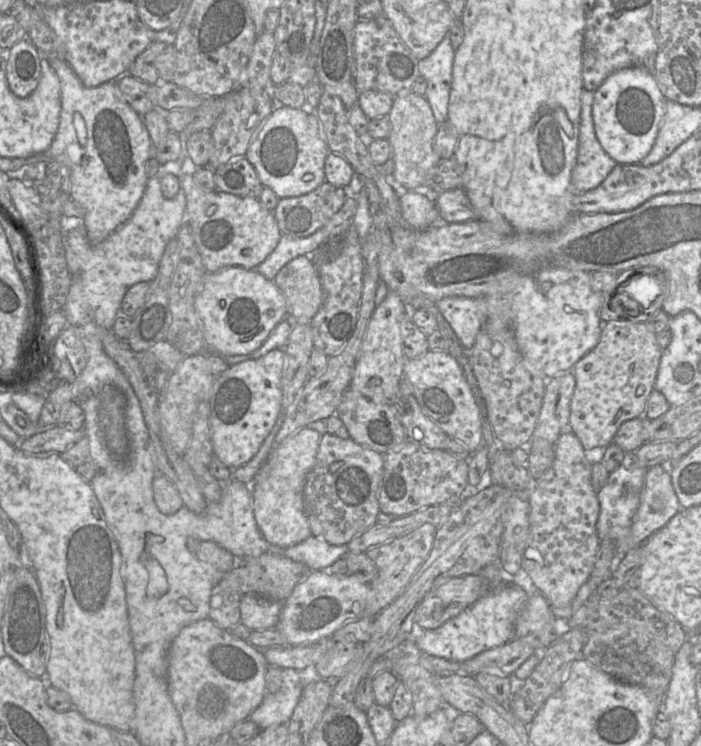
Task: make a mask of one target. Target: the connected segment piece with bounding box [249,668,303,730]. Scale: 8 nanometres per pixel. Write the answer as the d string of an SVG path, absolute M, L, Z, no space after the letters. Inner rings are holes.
M282 668L282 685L277 693L265 693L261 704L249 720L261 730L275 724L288 723L302 693L302 682L297 670Z

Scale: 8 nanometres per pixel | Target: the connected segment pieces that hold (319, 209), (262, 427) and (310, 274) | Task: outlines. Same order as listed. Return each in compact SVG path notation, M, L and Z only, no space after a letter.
M325 181L305 195L279 199L273 214L282 235L307 237L325 226L346 198L342 187Z
M276 348L264 356L239 362L215 376L211 397L209 424L214 456L231 469L249 462L258 452L282 412L281 377L286 364L283 348Z
M309 255L294 258L272 280L286 298L288 316L294 324L310 323L323 302L323 290L314 260Z

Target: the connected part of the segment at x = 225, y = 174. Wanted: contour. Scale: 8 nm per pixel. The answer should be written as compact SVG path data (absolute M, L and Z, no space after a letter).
M245 156L218 167L213 174L216 190L220 192L259 198L264 188L255 168Z

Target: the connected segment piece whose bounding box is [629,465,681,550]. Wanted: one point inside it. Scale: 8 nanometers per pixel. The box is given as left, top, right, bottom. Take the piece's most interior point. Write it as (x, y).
(658, 504)

